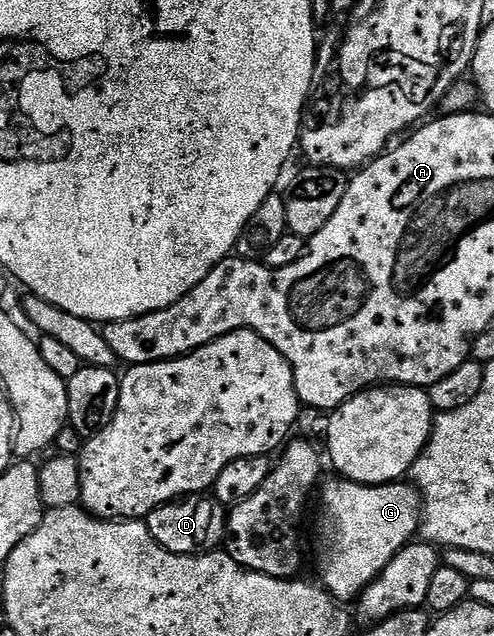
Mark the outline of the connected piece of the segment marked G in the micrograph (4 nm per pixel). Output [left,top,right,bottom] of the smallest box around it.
[317,475,423,603]

